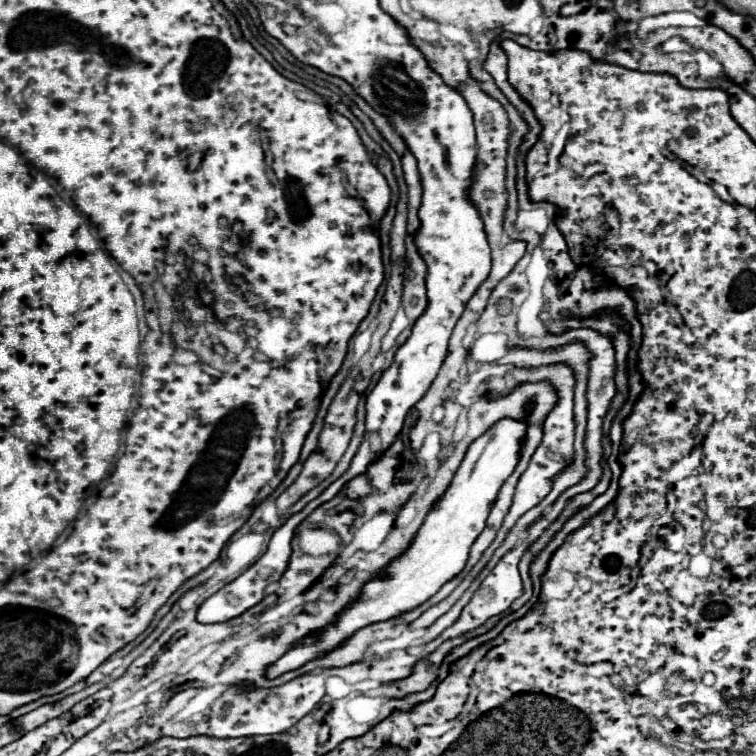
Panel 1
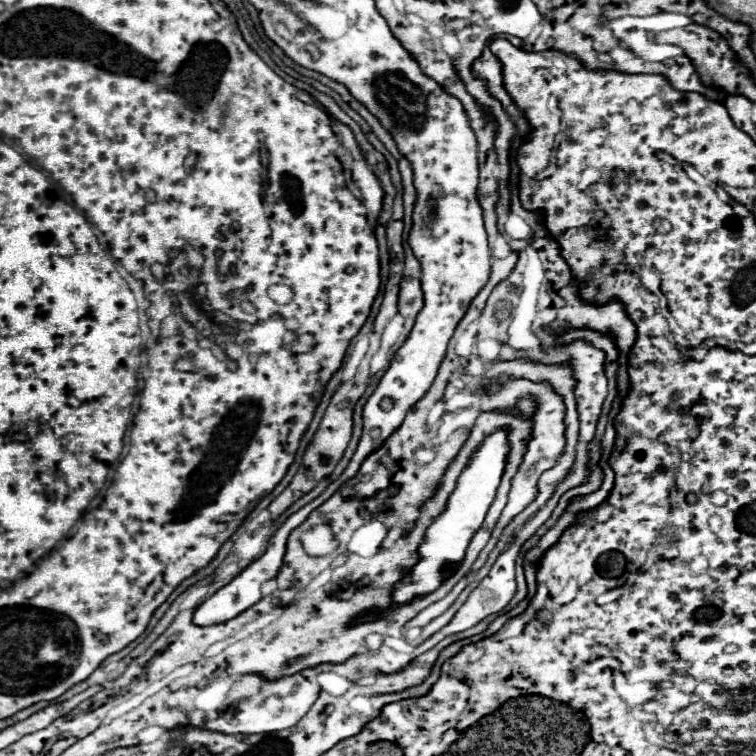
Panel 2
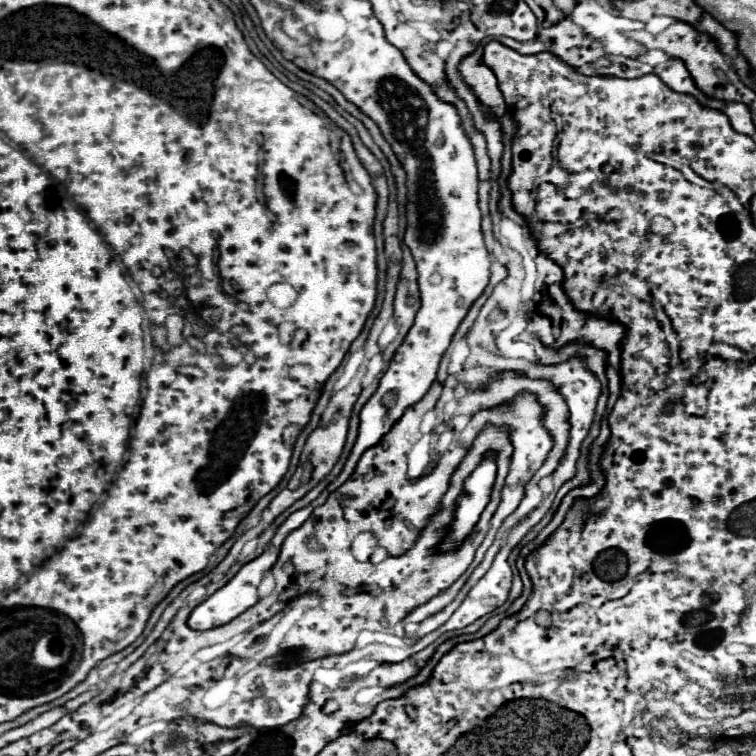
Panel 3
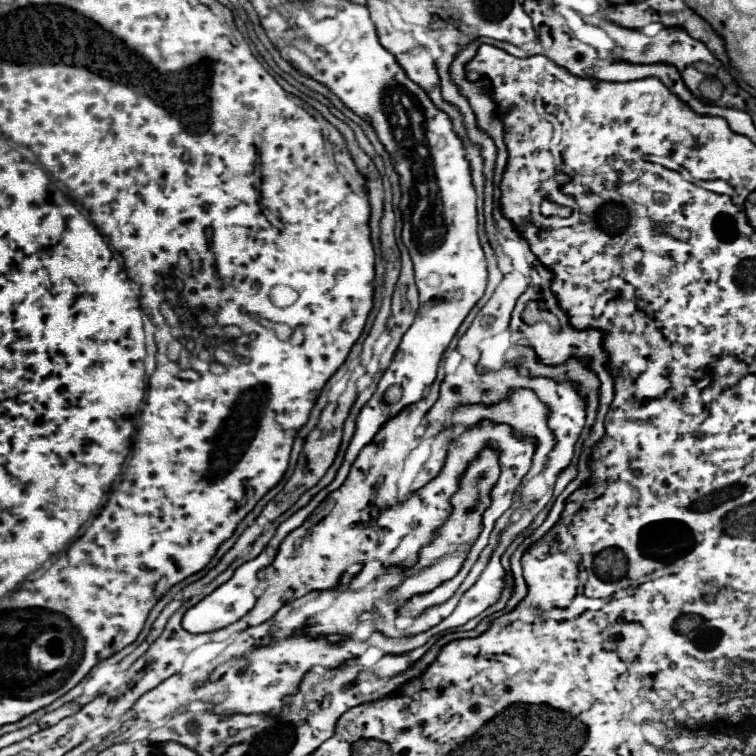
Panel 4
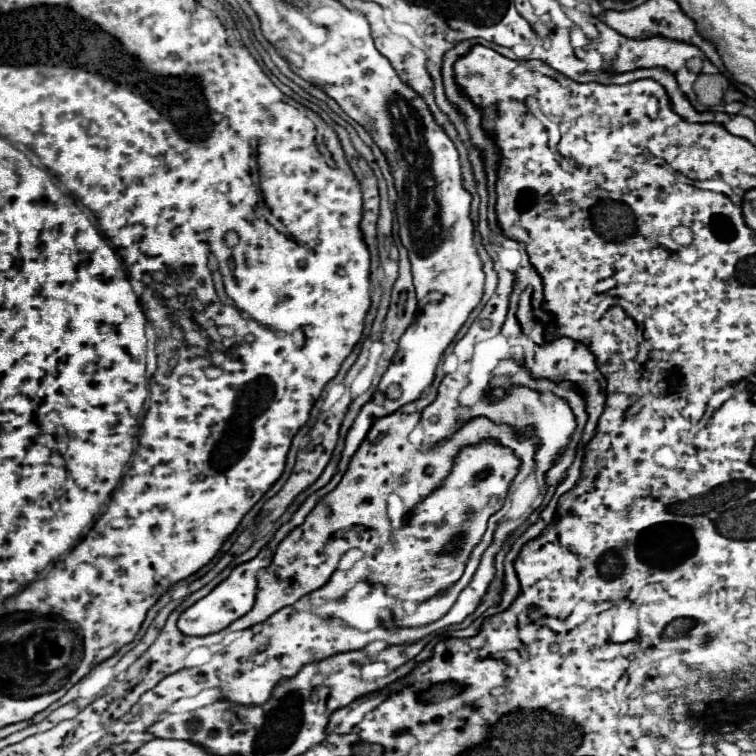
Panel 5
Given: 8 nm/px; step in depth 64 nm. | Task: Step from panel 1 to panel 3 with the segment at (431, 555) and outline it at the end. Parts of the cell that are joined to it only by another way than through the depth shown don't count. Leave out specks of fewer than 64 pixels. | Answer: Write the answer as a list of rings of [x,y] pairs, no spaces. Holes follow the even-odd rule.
[[[488,456],[464,482],[464,496],[458,498],[458,510],[456,518],[452,522],[452,530],[442,542],[442,550],[452,550],[458,548],[468,532],[474,528],[476,520],[480,518],[480,512],[488,504],[490,490],[496,478],[496,462]]]

